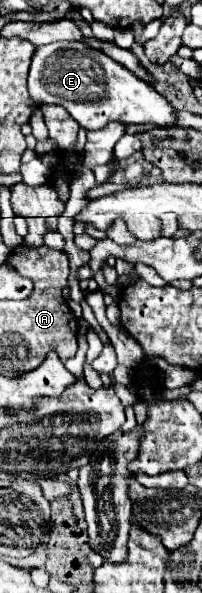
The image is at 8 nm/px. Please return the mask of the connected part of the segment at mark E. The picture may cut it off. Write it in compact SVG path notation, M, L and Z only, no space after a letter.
M56 41L36 49L30 65L28 91L36 105L62 105L84 129L102 129L108 121L122 121L126 125L150 123L158 127L174 127L178 121L172 103L152 85L102 51L76 41Z

